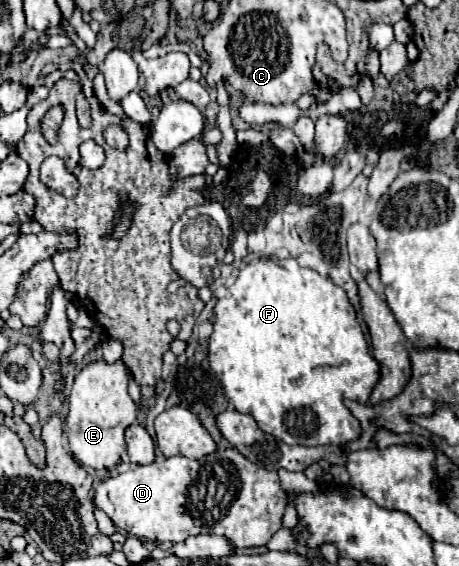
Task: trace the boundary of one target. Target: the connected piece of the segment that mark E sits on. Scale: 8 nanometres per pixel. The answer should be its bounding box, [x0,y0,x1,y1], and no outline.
[66,360,138,470]

